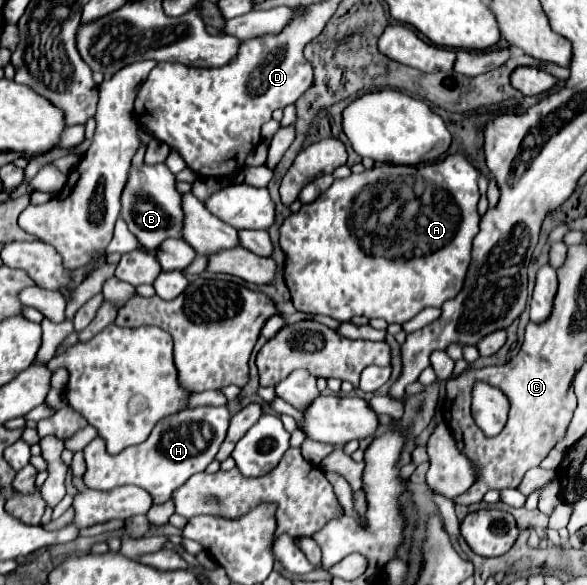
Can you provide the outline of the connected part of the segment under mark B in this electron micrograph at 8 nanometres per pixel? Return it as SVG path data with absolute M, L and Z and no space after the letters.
M163 163L131 169L129 181L121 195L121 205L121 217L129 225L129 231L149 251L161 247L165 239L183 239L183 199L181 193L175 189L175 175Z

